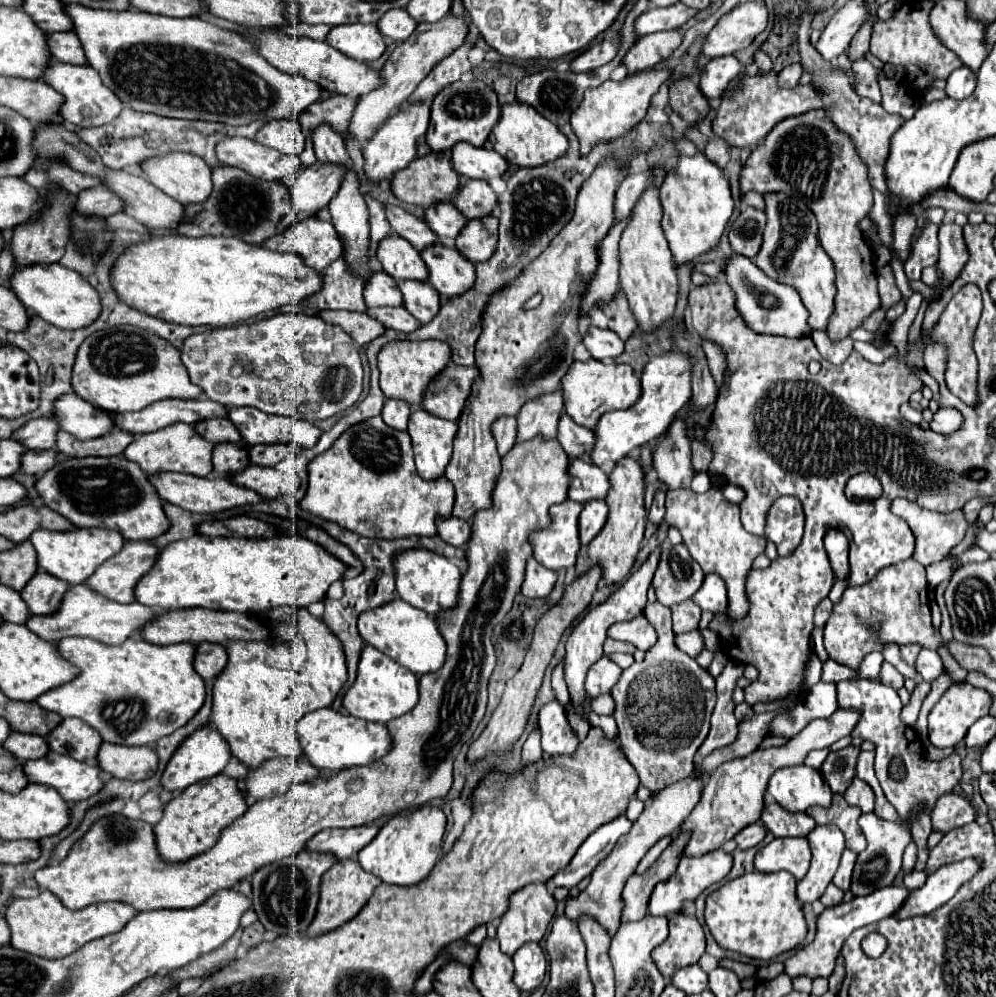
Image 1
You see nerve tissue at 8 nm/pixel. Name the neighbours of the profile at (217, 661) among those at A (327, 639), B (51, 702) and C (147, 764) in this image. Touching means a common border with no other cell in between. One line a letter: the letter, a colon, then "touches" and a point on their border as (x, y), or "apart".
A: touches (225, 665)
B: touches (195, 667)
C: apart

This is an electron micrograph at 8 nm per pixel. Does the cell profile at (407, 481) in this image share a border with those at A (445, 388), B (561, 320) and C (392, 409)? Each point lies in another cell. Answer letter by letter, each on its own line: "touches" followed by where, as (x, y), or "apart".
A: apart
B: touches (454, 493)
C: touches (390, 426)

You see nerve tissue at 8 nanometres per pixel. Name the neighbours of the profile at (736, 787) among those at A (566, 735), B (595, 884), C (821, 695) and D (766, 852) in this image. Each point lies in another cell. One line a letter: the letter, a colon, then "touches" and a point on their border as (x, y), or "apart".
A: apart
B: touches (695, 805)
C: touches (811, 721)
D: apart

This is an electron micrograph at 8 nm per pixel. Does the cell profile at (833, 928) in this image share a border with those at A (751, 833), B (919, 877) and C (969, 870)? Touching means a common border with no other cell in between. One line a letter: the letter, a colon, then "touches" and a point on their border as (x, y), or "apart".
A: apart
B: touches (904, 886)
C: touches (903, 904)

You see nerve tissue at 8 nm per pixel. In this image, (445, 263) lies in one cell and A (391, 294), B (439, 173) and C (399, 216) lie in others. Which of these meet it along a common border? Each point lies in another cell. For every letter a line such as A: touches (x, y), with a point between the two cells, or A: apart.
A: apart
B: apart
C: touches (429, 247)

